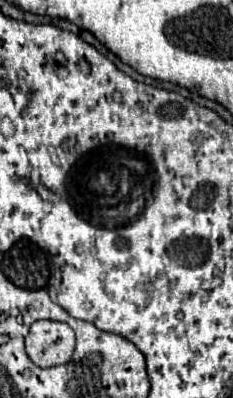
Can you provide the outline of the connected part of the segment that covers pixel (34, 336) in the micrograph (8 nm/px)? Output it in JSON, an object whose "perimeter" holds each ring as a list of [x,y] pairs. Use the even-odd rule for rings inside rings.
{"perimeter":[[[35,321],[25,337],[25,349],[37,367],[63,365],[73,355],[75,331],[61,321]]]}

